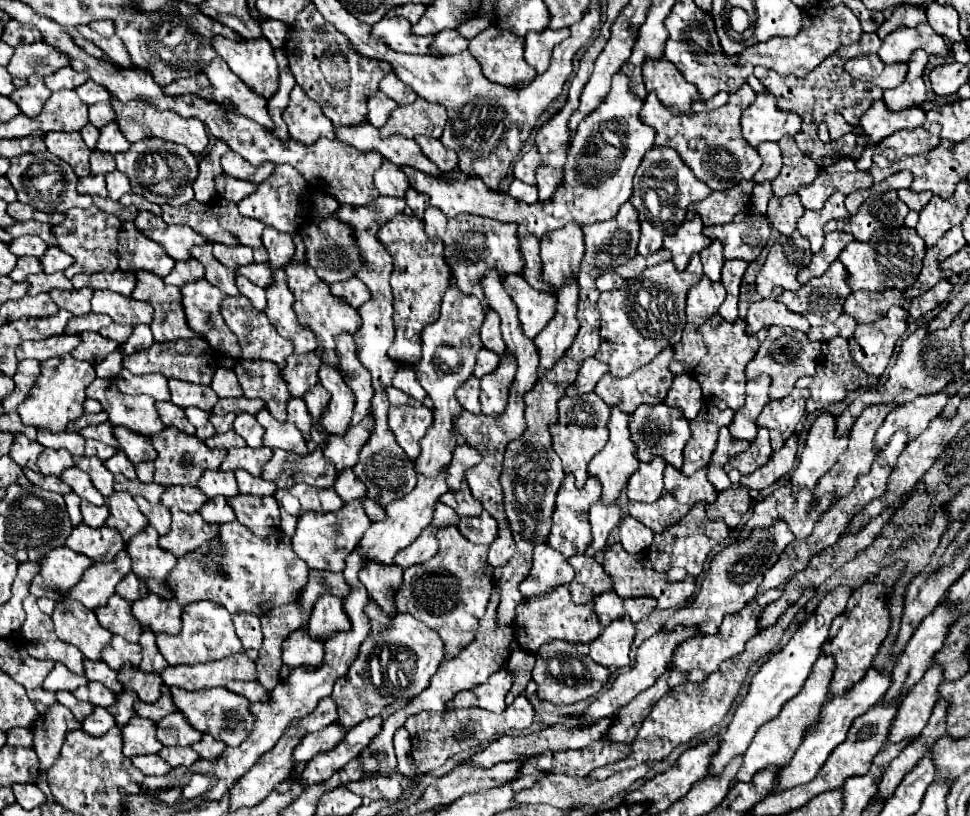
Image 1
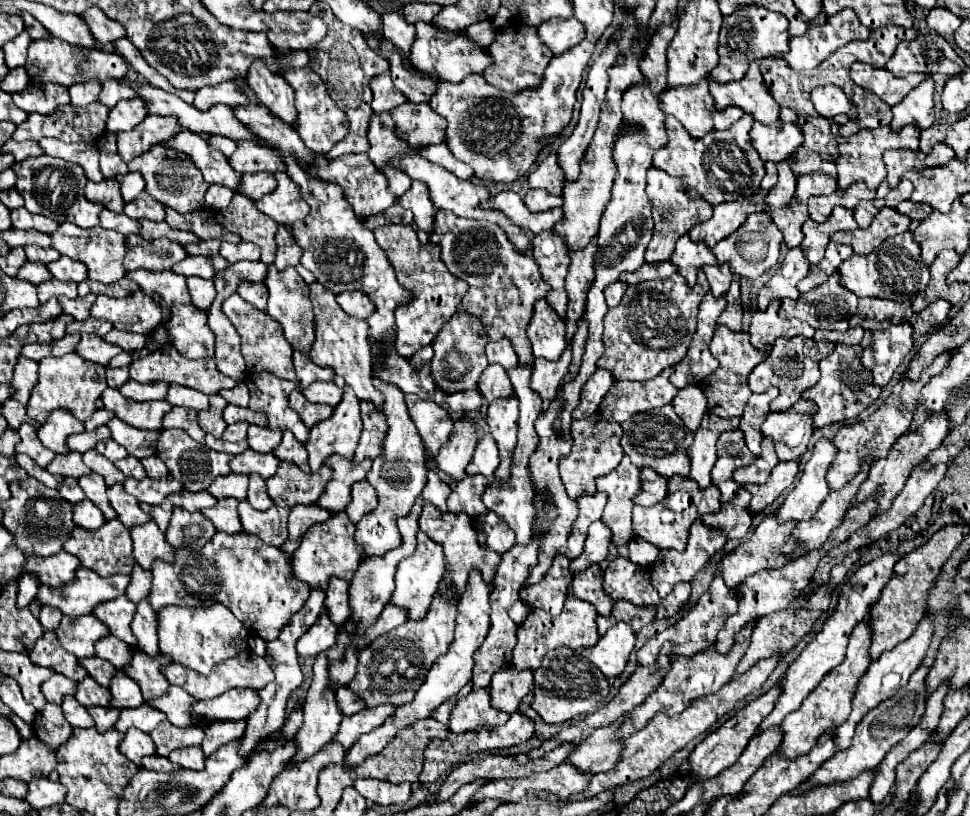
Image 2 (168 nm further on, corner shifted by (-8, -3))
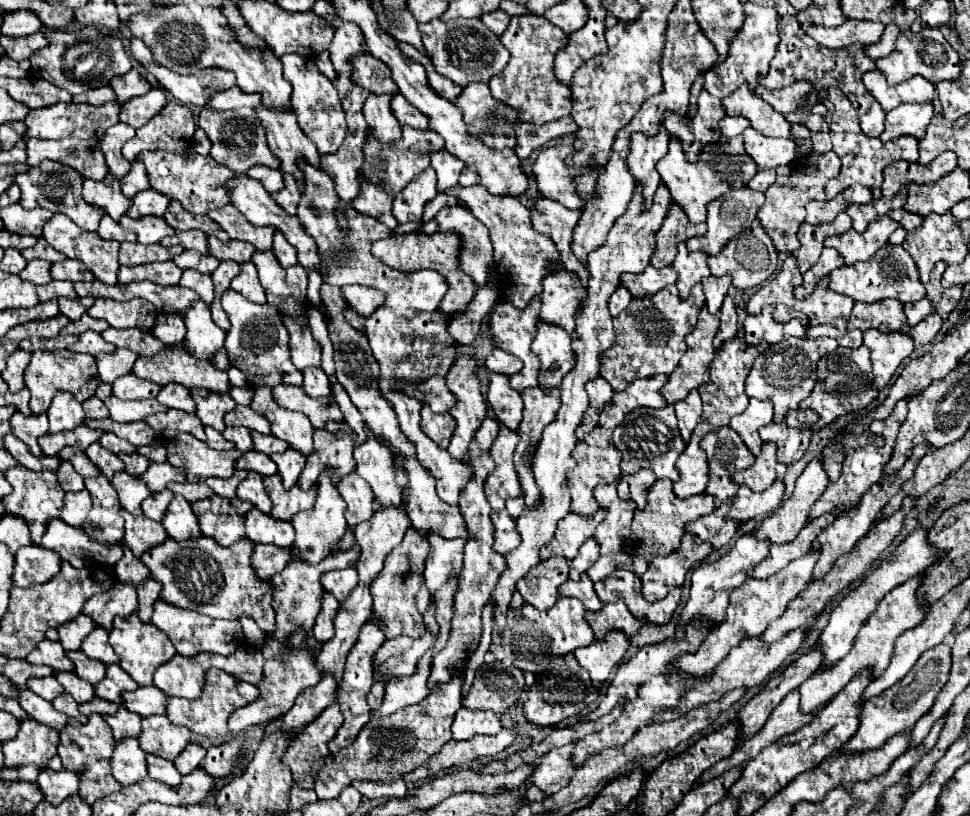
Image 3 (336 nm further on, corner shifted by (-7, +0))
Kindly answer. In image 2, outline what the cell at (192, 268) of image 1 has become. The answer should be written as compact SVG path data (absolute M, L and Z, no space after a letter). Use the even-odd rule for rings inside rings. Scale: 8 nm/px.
M187 257L183 259L181 263L177 263L177 267L173 267L175 273L181 273L185 277L191 277L191 275L197 275L197 277L203 277L203 279L213 279L215 271L209 263L209 259L205 257Z

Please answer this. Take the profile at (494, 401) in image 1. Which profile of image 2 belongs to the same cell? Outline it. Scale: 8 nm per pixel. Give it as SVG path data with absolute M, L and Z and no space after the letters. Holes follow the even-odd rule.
M515 393L503 399L495 399L487 407L487 425L491 429L493 439L497 441L501 455L501 463L495 475L501 479L509 477L511 453L517 443L517 417L519 417L519 399Z

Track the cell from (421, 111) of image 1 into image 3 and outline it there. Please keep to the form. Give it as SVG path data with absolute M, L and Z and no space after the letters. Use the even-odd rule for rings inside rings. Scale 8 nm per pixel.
M394 94L392 98L392 112L400 124L408 124L412 128L428 128L428 118L400 94Z

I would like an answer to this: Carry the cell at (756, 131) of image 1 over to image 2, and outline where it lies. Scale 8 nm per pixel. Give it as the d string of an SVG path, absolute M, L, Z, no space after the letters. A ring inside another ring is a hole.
M781 119L771 125L755 121L751 129L751 143L763 161L779 163L803 143L803 133L795 123L785 123Z

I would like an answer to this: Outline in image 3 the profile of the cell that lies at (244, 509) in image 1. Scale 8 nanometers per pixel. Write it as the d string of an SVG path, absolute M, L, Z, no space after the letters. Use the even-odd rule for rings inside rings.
M258 508L246 516L246 536L254 544L274 544L280 548L292 546L292 524L274 520L268 514L262 514Z

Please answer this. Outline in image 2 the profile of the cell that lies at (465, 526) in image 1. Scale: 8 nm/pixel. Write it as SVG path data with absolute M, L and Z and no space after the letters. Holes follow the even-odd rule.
M489 511L487 515L483 515L479 519L479 527L481 527L481 533L485 535L487 547L491 551L505 553L505 551L509 551L509 547L515 545L513 531L509 529L509 525L499 515L493 515L493 511Z

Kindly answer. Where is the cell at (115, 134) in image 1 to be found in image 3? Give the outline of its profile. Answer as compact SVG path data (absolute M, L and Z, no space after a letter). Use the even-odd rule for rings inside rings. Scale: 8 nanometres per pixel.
M170 100L164 112L160 112L160 116L154 116L148 124L138 128L136 136L128 140L128 144L124 144L124 158L134 162L136 156L144 150L186 150L190 146L194 128L196 128L196 122L194 122L192 108L180 104L178 100Z

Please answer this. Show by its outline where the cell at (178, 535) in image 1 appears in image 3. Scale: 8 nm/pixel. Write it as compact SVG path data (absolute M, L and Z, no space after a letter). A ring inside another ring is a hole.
M174 496L170 502L162 526L166 528L168 536L174 540L190 540L190 538L200 538L200 528L196 524L196 516L190 508L190 504L182 496Z

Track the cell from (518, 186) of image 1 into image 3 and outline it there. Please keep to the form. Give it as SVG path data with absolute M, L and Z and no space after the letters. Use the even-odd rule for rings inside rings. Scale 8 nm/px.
M538 198L532 206L532 224L540 234L546 234L556 244L562 264L568 272L576 274L580 278L582 288L588 286L590 272L588 268L574 256L570 244L572 244L572 232L580 220L580 212L572 212L564 208L560 202Z

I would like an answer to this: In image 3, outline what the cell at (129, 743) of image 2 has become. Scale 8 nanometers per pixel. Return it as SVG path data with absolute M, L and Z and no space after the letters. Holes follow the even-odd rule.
M124 740L124 744L116 744L112 756L112 776L122 786L136 784L148 776L146 752L140 748L138 740Z

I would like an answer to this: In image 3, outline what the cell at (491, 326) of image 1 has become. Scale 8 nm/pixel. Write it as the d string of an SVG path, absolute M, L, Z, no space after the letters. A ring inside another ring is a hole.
M494 348L492 354L486 358L486 370L490 372L496 372L496 374L506 374L506 376L512 376L516 372L520 372L522 364L516 356L500 350L500 348Z

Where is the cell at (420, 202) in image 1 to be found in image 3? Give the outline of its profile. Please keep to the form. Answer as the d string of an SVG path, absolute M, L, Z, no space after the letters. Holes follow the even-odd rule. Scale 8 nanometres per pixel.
M426 168L396 196L394 200L394 216L400 224L404 222L422 222L424 206L436 196L436 172L432 168Z

